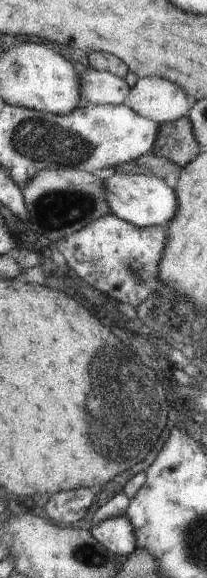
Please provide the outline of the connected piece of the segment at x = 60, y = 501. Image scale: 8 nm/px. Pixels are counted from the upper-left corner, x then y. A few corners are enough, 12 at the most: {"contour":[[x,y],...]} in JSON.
{"contour":[[89,487],[57,492],[45,514],[61,524],[85,516],[94,500]]}

